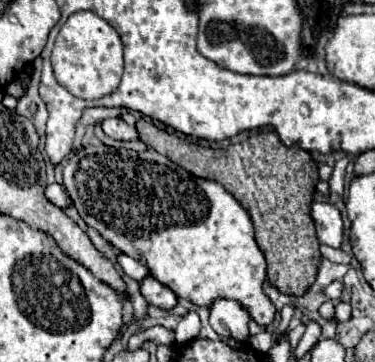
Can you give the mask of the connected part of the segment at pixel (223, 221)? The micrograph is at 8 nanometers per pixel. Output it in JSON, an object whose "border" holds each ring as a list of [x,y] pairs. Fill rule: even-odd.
{"border":[[[99,144],[81,148],[69,158],[63,168],[63,186],[87,226],[97,230],[99,236],[119,252],[141,260],[141,264],[149,268],[151,276],[171,288],[179,298],[205,308],[211,308],[213,300],[219,298],[237,300],[237,304],[241,304],[259,326],[267,328],[273,322],[275,306],[263,292],[267,262],[255,242],[253,220],[219,182],[205,178],[197,180],[185,168],[155,150],[135,152]]]}

